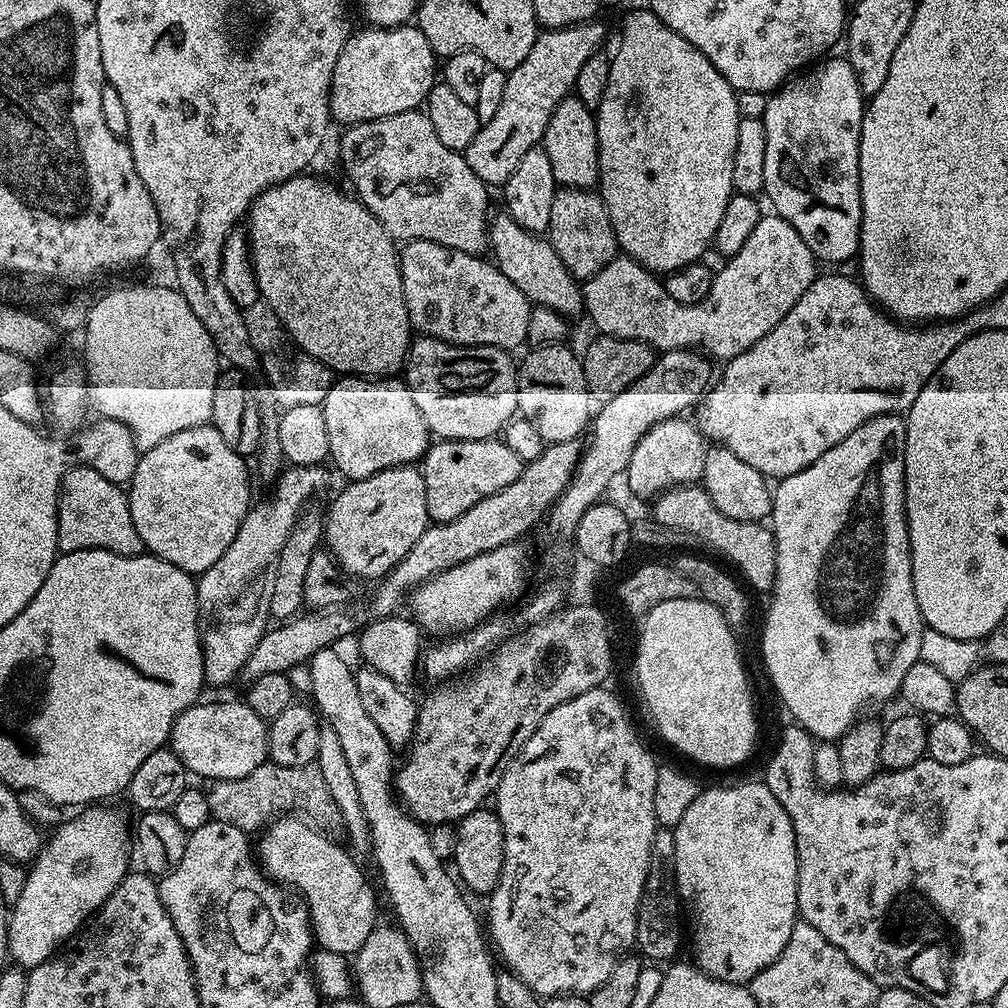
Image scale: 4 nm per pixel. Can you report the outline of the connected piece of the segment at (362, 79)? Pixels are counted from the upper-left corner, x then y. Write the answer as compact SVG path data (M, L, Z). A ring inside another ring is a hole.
M419 27L378 28L353 31L334 62L328 95L331 119L340 126L386 118L390 114L417 111L438 83L438 57Z

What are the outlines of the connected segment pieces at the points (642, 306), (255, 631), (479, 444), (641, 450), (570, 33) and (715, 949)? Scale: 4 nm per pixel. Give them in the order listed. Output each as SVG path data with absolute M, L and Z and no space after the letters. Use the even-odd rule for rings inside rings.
M775 214L761 215L758 226L746 238L742 250L738 254L727 257L723 261L724 269L717 271L712 277L710 294L700 304L683 304L674 302L670 294L666 294L663 283L653 273L627 254L618 254L598 274L583 281L584 312L592 319L597 333L606 336L617 336L623 340L641 340L660 352L669 352L672 348L690 348L703 350L709 357L720 362L733 360L738 354L750 350L758 338L770 334L786 314L806 294L806 290L816 281L818 261L816 255L802 242L802 234L790 226L781 216Z
M315 464L314 466L288 466L281 471L280 475L275 477L274 484L276 489L273 490L272 496L268 496L265 500L257 499L249 508L246 518L242 518L242 526L238 526L238 534L234 534L234 542L230 542L230 546L226 546L226 554L222 554L222 558L218 558L218 562L214 562L214 566L210 566L205 572L199 573L196 580L196 601L200 607L200 618L202 621L202 643L204 646L204 679L209 685L212 684L216 688L220 688L223 684L228 684L233 679L234 681L239 677L240 672L244 669L246 658L250 658L250 654L254 654L254 648L258 646L258 642L264 637L264 633L270 627L270 617L268 611L270 610L270 593L274 590L274 574L278 566L278 558L282 546L286 542L286 538L290 534L290 530L294 526L294 522L300 517L301 512L305 511L307 502L311 496L316 496L328 484L327 467Z
M437 439L422 457L422 471L426 482L426 510L432 524L445 524L468 510L490 494L498 494L504 486L510 486L514 478L518 478L522 461L510 446L504 444L503 439L491 440L442 440Z
M691 419L658 422L638 442L638 446L634 446L626 473L628 488L636 496L652 498L670 488L695 485L703 477L707 453L704 435Z
M585 22L573 24L566 28L541 31L537 35L530 54L526 54L526 58L522 58L519 66L508 73L506 90L502 94L498 114L494 114L494 118L490 118L490 122L481 124L474 142L470 142L470 146L464 149L462 153L464 161L470 166L470 170L474 170L474 174L478 174L478 178L482 178L484 184L504 186L514 174L514 170L523 156L543 141L544 131L550 122L550 114L554 114L558 102L566 99L575 89L578 70L582 70L582 62L586 62L586 58L597 55L599 48L596 47L604 40L604 28L596 23Z
M763 782L732 784L729 788L705 787L698 794L698 798L694 798L694 802L690 802L686 814L682 814L680 821L675 824L672 837L674 838L674 862L676 863L676 881L680 899L687 915L688 912L692 915L690 944L692 940L692 948L696 951L696 957L694 957L696 967L701 972L705 972L707 976L713 976L722 982L747 985L759 972L766 970L766 966L770 966L770 962L777 960L782 954L782 950L786 950L786 942L790 942L790 934L798 922L796 910L798 906L798 854L796 853L794 830L786 810L780 805L778 798L774 798L774 794L770 794L768 785Z

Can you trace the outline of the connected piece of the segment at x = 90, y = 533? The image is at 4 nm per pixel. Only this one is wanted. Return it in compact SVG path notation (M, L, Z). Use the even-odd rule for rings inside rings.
M72 467L62 478L56 502L56 521L56 546L61 553L97 548L119 556L139 556L145 551L138 530L134 530L134 518L130 518L127 491L102 478L92 468Z

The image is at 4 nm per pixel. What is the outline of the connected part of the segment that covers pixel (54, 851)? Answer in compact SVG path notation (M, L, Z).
M88 806L83 809L81 814L73 815L71 820L67 820L65 824L61 824L59 828L51 833L52 836L43 841L42 847L36 853L31 861L30 867L27 869L24 885L22 886L22 894L16 899L15 904L11 905L10 915L8 917L8 954L13 965L19 966L24 970L37 968L42 962L53 959L56 947L63 940L71 941L73 937L79 933L82 925L91 917L97 909L104 904L106 898L110 898L110 894L114 894L114 890L122 882L122 878L127 876L130 871L130 824L127 824L114 809L108 808L112 806Z

